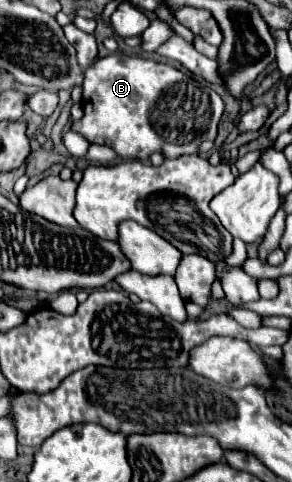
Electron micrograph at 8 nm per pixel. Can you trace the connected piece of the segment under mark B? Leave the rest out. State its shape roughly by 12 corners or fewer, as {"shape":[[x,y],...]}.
{"shape":[[110,54],[72,128],[124,160],[194,154],[224,102],[166,62]]}

